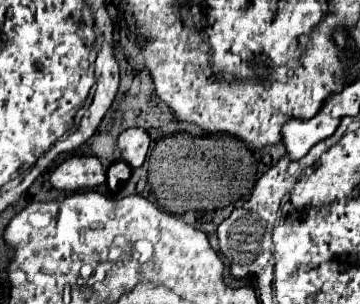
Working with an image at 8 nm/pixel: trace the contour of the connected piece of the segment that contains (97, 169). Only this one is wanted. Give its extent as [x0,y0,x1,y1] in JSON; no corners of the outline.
[51,157,107,191]

